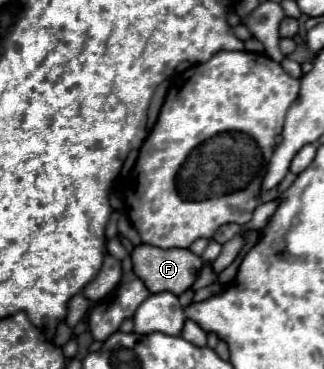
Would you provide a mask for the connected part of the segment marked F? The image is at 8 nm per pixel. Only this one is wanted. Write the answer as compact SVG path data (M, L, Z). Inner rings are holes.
M140 243L132 249L130 259L132 259L134 275L144 281L144 285L150 293L170 291L174 295L180 295L186 289L190 289L190 285L194 283L200 267L202 267L202 259L188 249L158 249L158 247L150 247L144 243Z

